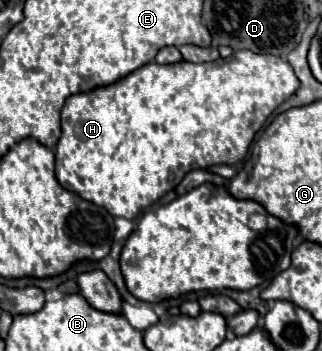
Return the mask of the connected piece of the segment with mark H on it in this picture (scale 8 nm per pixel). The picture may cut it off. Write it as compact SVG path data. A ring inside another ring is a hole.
M238 50L230 58L204 64L180 62L162 66L150 62L106 88L66 100L62 108L62 136L56 144L56 178L66 190L100 204L112 216L132 220L168 192L168 174L174 174L174 182L180 182L190 168L240 164L266 118L298 86L300 80L288 62L248 50Z

